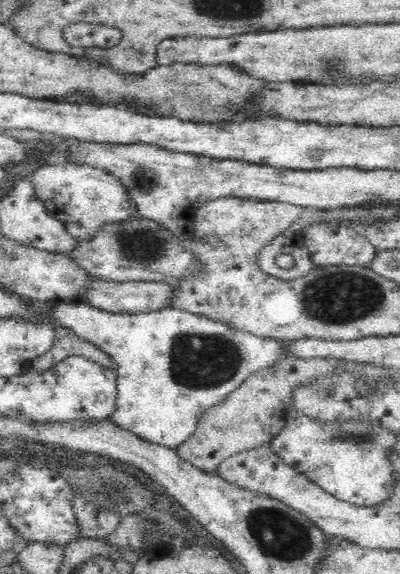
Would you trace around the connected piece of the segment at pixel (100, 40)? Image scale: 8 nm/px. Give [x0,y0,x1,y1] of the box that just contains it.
[64,22,124,48]

